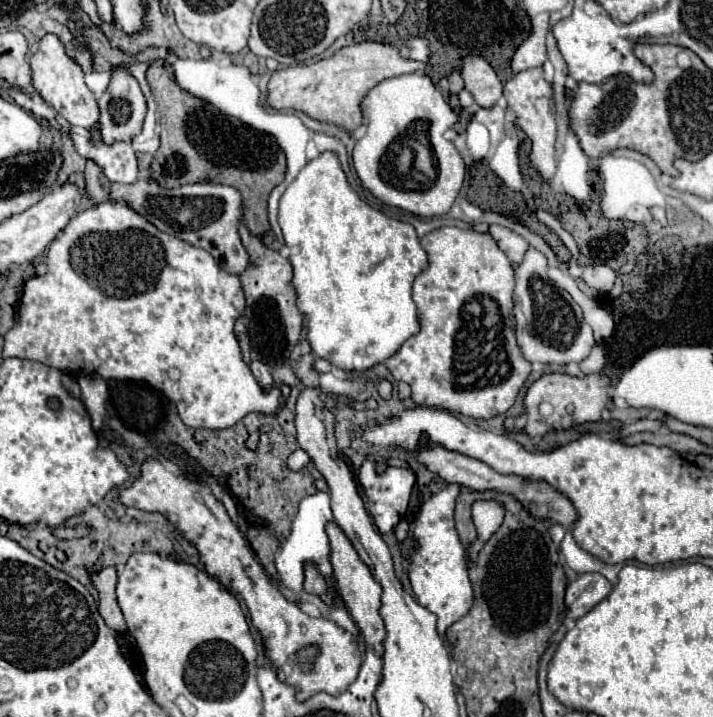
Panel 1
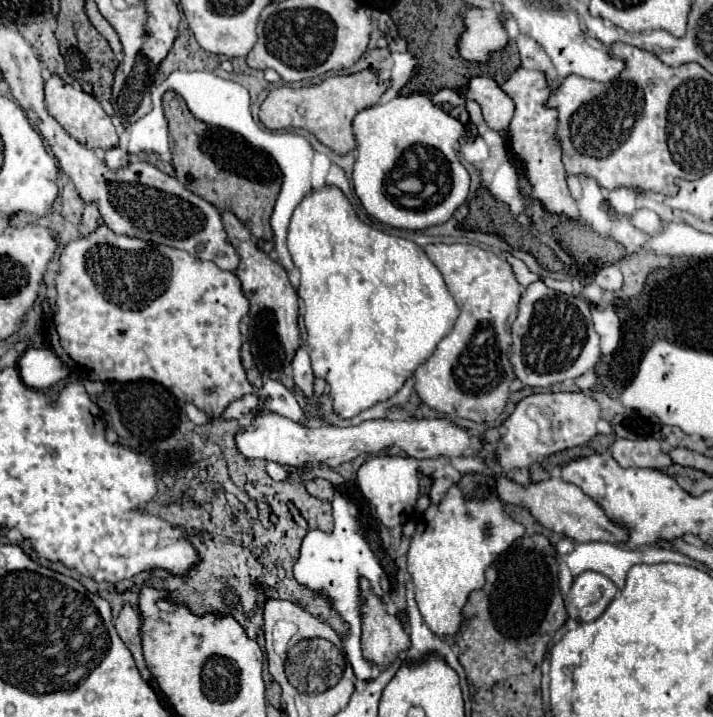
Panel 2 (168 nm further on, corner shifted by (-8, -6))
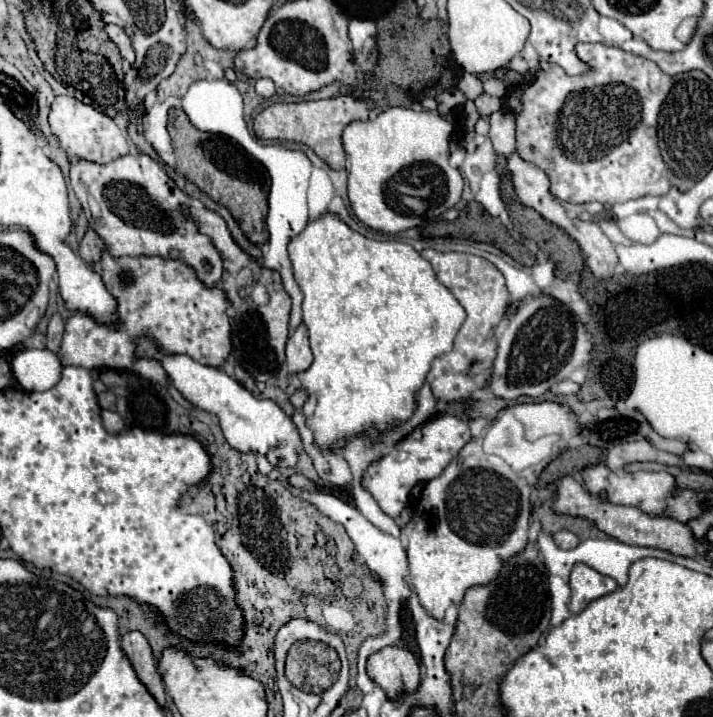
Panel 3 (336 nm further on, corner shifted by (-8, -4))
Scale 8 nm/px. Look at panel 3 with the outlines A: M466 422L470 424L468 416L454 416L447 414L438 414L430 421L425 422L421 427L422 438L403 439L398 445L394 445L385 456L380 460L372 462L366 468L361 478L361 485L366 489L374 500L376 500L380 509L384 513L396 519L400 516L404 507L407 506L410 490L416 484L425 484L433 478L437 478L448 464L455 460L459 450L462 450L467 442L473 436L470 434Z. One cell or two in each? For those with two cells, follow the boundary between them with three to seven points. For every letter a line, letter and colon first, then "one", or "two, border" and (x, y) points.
A: one

